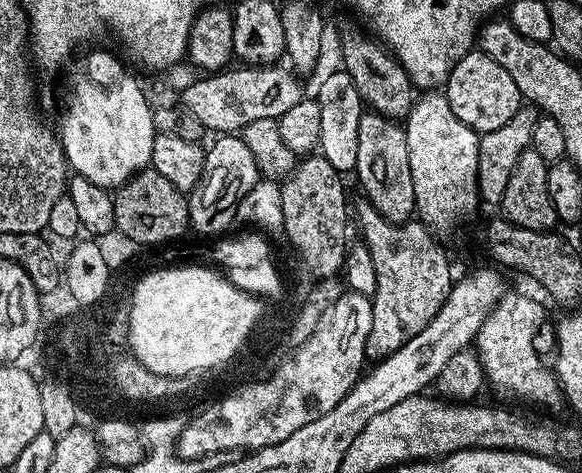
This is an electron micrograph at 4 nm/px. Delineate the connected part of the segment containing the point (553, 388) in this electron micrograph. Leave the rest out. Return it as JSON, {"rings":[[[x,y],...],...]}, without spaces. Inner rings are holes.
{"rings":[[[506,293],[497,301],[493,311],[477,329],[475,351],[481,359],[484,381],[493,385],[501,394],[509,398],[522,398],[525,402],[542,402],[553,406],[562,397],[557,384],[556,373],[545,367],[541,354],[537,351],[537,333],[545,322],[545,310],[533,298],[525,294]]]}

